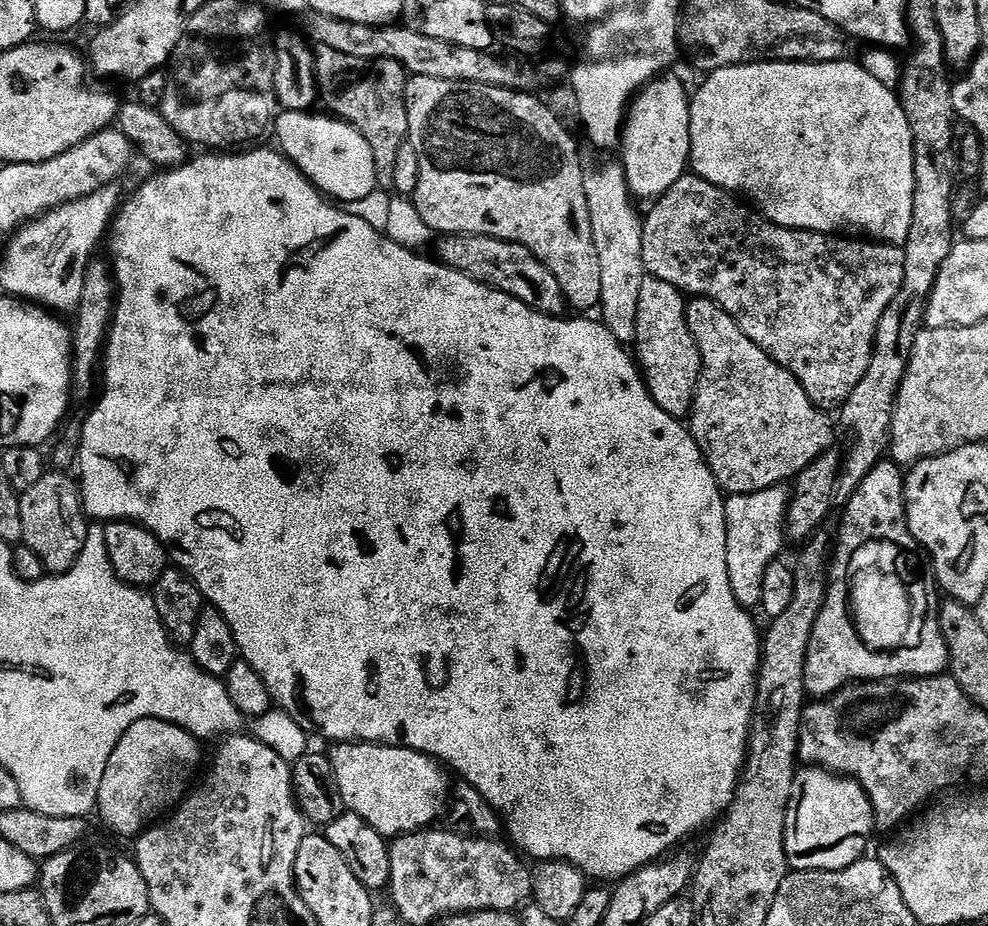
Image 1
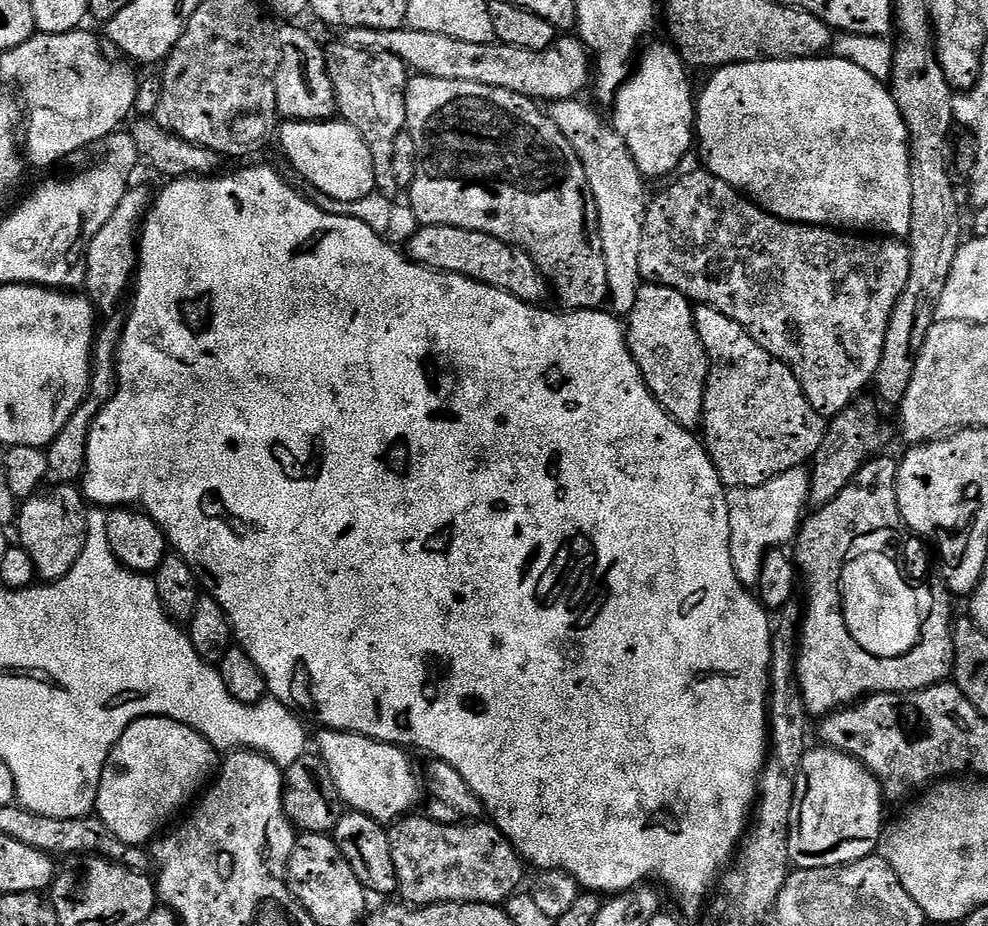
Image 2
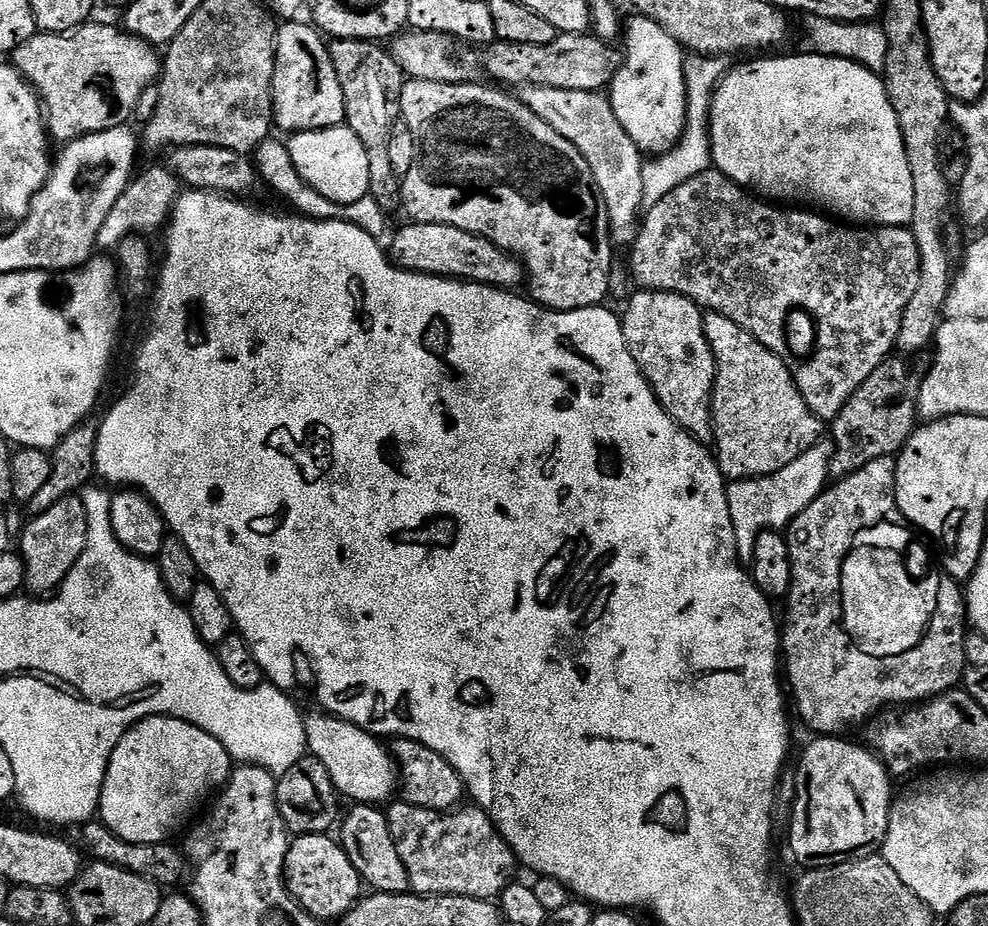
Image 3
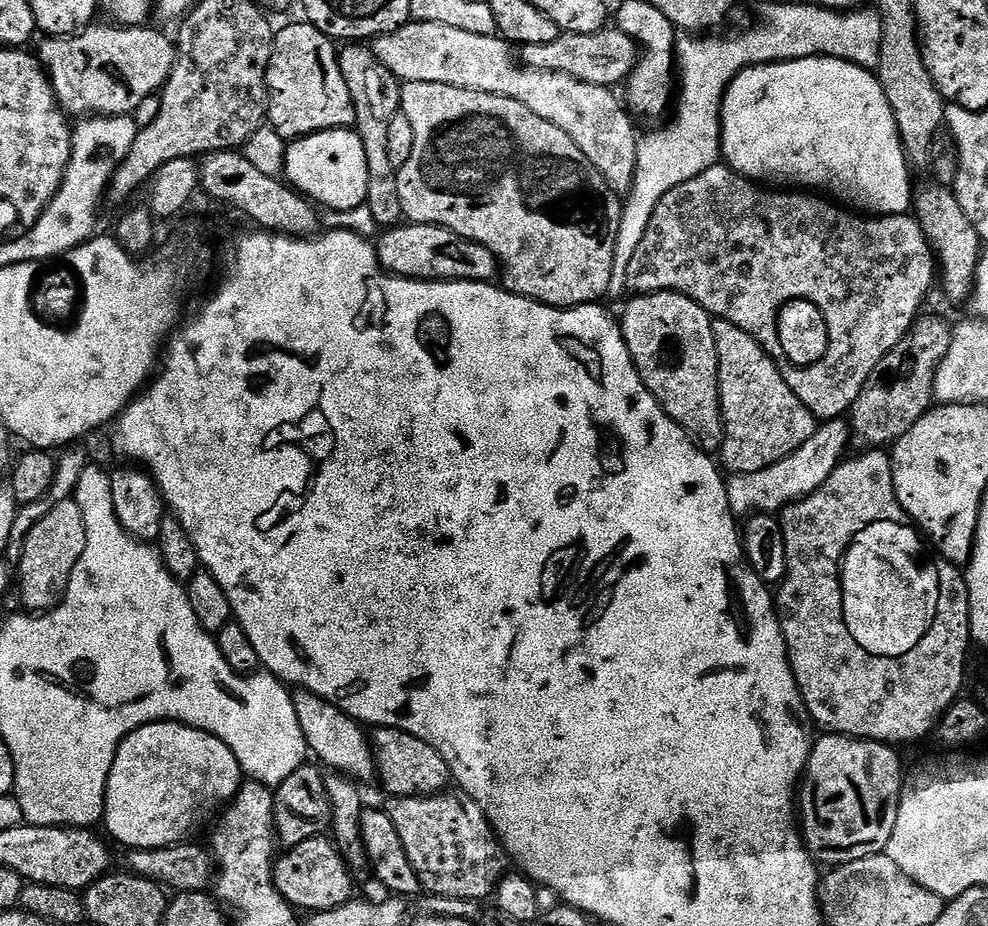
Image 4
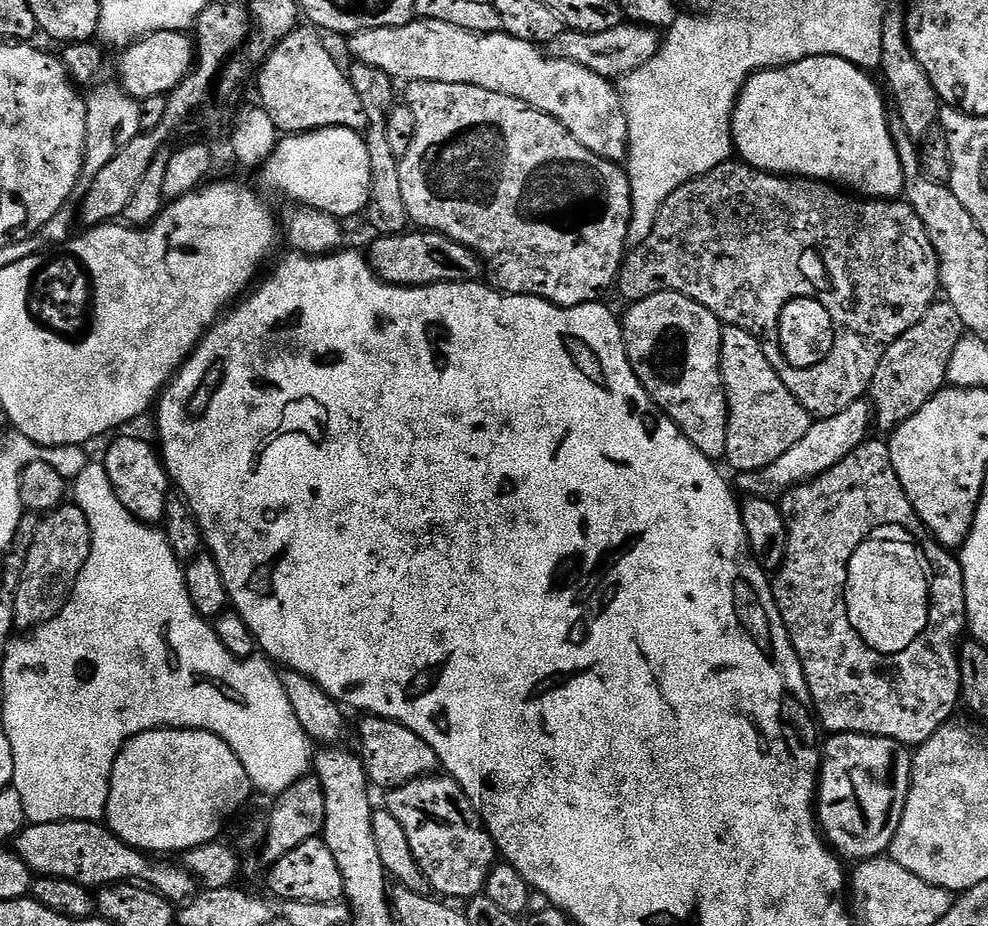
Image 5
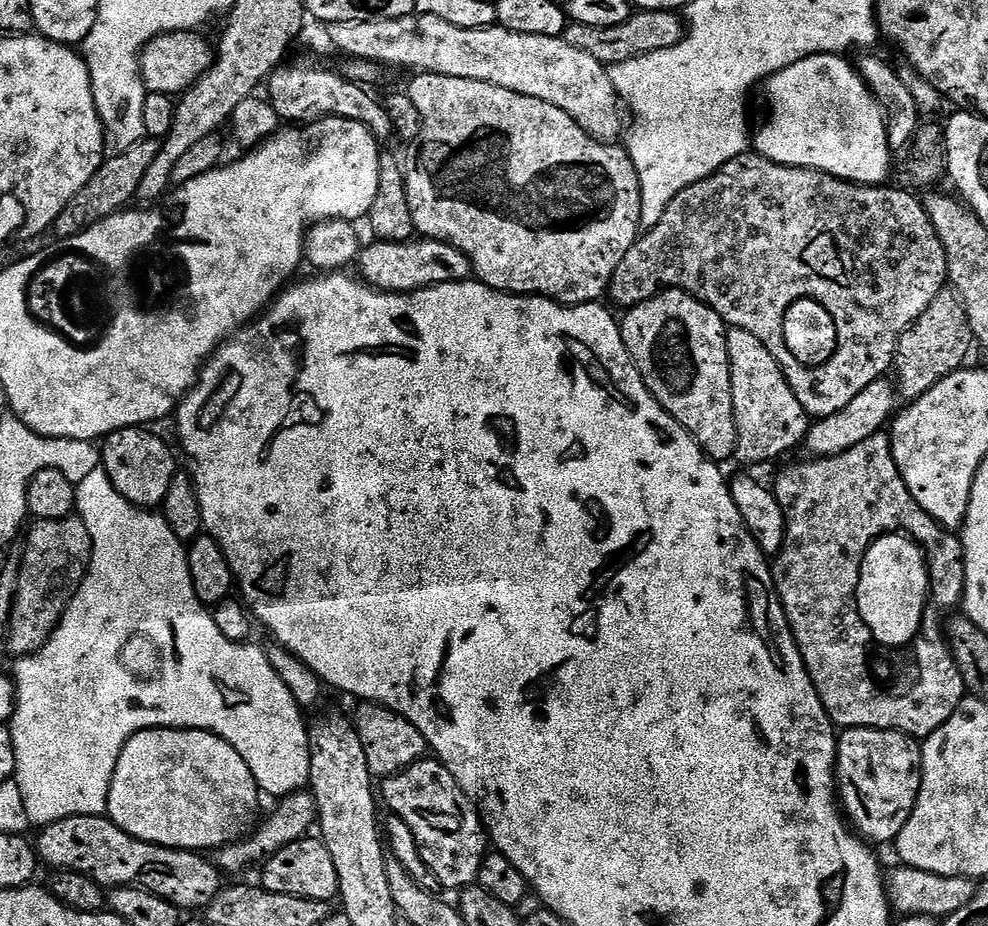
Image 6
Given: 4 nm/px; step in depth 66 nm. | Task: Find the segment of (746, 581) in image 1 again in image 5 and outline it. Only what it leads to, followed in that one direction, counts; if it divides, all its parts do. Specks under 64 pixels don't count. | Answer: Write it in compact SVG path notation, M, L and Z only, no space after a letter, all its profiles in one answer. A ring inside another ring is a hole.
M861 398L846 406L833 416L821 416L806 430L802 442L790 446L782 458L777 458L768 468L760 472L742 472L735 478L735 487L741 493L749 497L763 496L765 498L775 497L777 494L783 494L790 488L795 488L798 484L803 484L814 479L815 476L821 476L826 470L838 466L842 458L846 458L853 452L859 444L863 444L869 439L870 433L874 428L874 409L867 399Z

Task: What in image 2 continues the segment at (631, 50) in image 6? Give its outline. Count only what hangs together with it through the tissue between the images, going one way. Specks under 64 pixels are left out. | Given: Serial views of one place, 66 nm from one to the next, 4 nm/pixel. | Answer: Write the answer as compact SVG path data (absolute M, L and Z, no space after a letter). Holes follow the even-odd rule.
M405 26L394 30L349 28L343 33L342 43L346 46L354 46L354 50L370 50L382 54L394 54L394 58L398 58L402 63L407 64L413 73L422 76L478 82L482 86L494 86L502 90L510 90L514 94L522 94L526 98L537 102L577 99L581 95L580 91L587 84L589 87L594 76L594 64L590 59L590 53L578 38L557 38L546 50L518 50L514 46L506 46L499 42L491 44L458 42L458 38L446 38L446 34L426 34Z

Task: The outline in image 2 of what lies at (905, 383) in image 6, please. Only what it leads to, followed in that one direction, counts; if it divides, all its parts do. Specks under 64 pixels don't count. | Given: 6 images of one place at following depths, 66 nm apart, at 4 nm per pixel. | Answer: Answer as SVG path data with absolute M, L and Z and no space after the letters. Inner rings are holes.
M857 399L845 412L831 417L826 438L810 464L812 485L808 499L813 505L829 504L834 498L838 498L838 494L842 494L844 487L864 466L887 449L884 447L891 442L892 432L894 436L893 425L891 428L886 421L880 420L879 410L864 399Z

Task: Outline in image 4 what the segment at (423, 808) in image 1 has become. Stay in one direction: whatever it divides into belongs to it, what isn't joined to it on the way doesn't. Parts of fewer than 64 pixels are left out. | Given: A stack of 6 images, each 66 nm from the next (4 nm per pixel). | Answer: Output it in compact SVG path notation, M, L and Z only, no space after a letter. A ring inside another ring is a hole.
M293 691L292 701L294 714L298 714L298 726L302 726L302 734L308 743L309 753L313 757L317 756L315 759L325 769L333 768L333 773L341 777L349 777L356 782L363 782L362 780L368 780L371 776L373 779L377 775L376 758L370 736L359 720L355 720L353 716L343 712L338 705L322 699L313 692Z

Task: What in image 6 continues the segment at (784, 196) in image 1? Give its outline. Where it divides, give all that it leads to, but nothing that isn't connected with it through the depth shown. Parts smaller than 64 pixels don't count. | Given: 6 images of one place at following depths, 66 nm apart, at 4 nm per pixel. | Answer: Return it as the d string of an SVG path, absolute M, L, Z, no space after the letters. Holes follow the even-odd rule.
M840 54L811 56L810 58L802 58L802 62L794 62L794 66L786 66L786 70L769 76L766 81L766 87L768 87L768 121L757 132L755 129L754 148L759 155L766 157L770 162L778 162L782 166L818 170L839 180L848 180L852 184L875 184L880 186L887 181L884 179L887 178L888 171L891 170L892 166L894 167L893 154L887 144L887 122L884 118L884 111L880 108L879 102L871 90L868 89L868 84L859 75L857 69L852 64L848 65L844 60L847 59Z

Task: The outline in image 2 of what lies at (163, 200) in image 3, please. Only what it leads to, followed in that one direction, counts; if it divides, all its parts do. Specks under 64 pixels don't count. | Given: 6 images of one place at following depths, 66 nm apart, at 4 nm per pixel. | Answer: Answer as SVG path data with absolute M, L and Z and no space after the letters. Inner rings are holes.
M142 186L131 187L118 204L98 234L88 244L85 260L87 262L84 292L97 313L104 318L115 317L118 304L128 286L130 286L138 266L138 233L144 217L152 205L152 194Z

